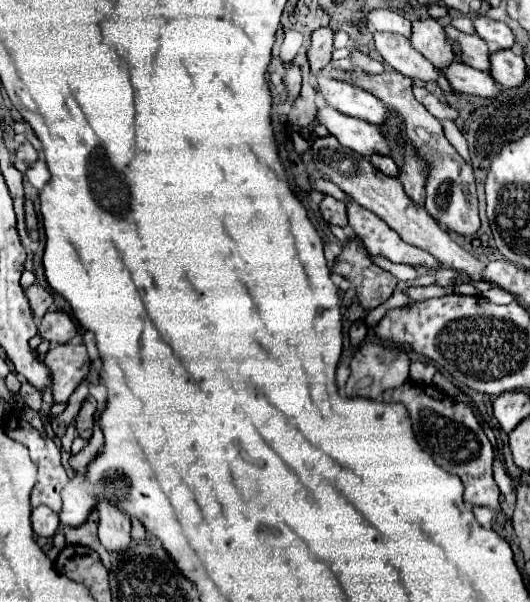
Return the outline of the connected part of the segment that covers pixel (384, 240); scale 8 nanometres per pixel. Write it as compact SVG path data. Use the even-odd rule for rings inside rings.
M354 201L348 203L348 221L350 229L364 243L370 255L384 255L394 263L408 263L414 267L440 267L440 263L428 251L404 243L398 233L392 231L382 219L378 219L374 213Z

